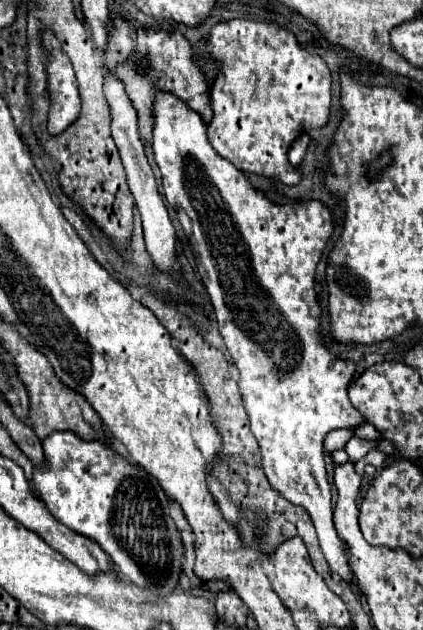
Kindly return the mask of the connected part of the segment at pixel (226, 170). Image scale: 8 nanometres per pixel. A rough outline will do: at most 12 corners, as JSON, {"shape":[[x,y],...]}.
{"shape":[[155,89],[189,237],[271,487],[333,525],[323,437],[363,423],[319,343],[321,201],[277,205]]}

